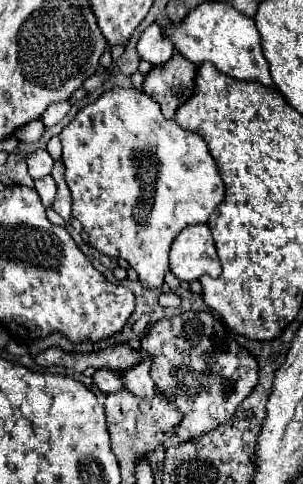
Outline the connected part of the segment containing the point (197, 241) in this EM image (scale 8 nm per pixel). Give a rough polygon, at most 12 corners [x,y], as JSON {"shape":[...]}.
{"shape":[[207,225],[185,227],[171,245],[179,281],[219,277]]}

